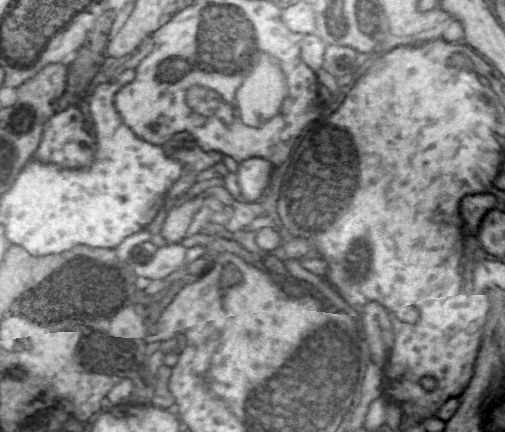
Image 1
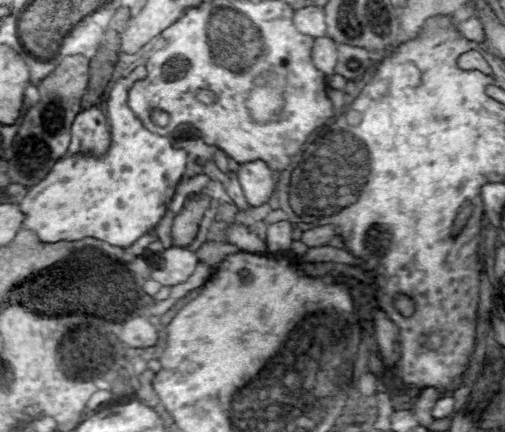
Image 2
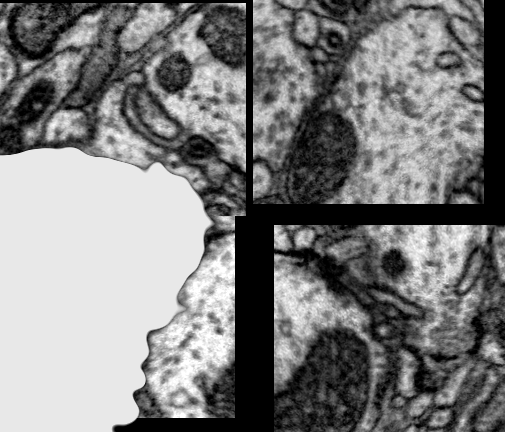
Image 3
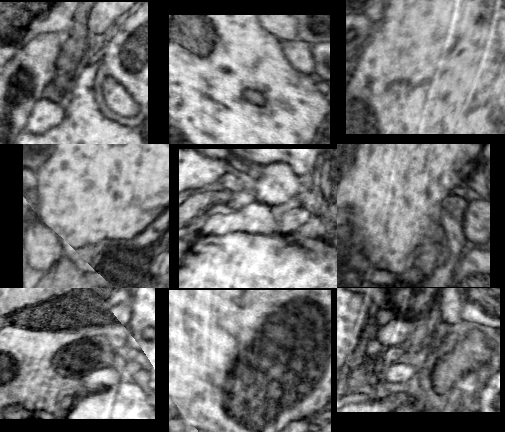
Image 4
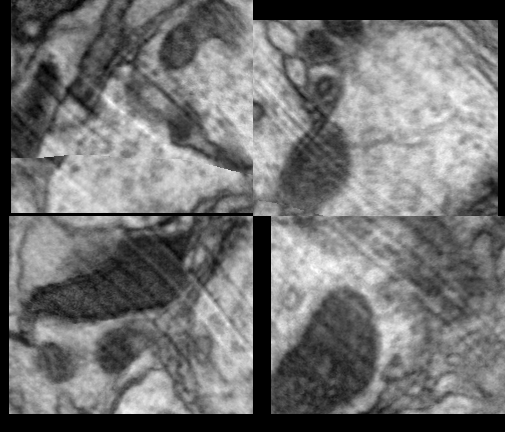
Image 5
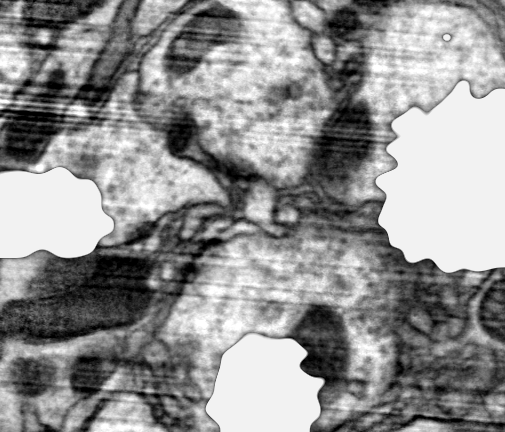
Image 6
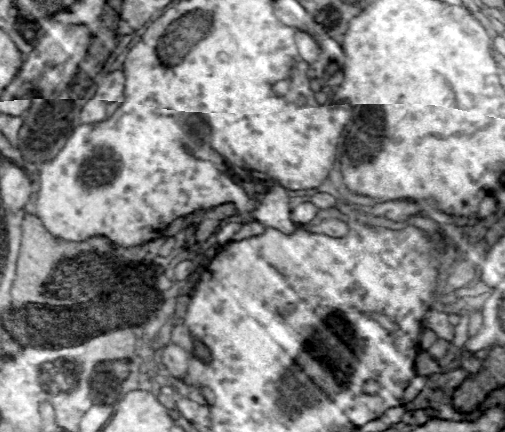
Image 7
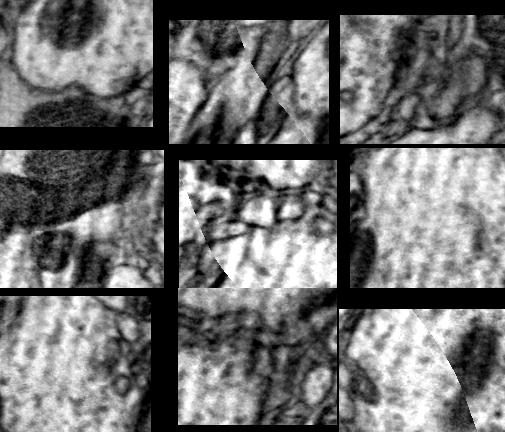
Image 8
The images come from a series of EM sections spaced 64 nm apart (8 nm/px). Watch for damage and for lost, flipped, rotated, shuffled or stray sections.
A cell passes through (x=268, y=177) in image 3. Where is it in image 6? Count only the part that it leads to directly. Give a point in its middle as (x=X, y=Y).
(x=259, y=207)

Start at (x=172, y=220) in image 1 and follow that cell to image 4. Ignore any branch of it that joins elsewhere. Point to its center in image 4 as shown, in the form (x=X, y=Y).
(x=188, y=212)

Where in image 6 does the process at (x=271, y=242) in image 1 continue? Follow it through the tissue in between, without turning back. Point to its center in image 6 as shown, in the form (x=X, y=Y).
(x=289, y=216)

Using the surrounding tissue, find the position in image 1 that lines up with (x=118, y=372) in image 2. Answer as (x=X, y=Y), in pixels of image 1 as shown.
(x=136, y=371)

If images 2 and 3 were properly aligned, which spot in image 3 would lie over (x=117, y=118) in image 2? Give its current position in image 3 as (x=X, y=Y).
(x=108, y=123)

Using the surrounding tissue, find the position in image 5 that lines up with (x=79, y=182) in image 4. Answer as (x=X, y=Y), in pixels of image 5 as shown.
(x=89, y=188)

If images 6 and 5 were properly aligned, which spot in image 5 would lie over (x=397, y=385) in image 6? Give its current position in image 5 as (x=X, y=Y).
(x=427, y=363)

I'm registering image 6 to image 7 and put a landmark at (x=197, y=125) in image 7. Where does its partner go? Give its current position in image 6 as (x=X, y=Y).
(x=181, y=124)

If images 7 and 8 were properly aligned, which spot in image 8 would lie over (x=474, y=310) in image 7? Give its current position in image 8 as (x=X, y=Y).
(x=453, y=21)

